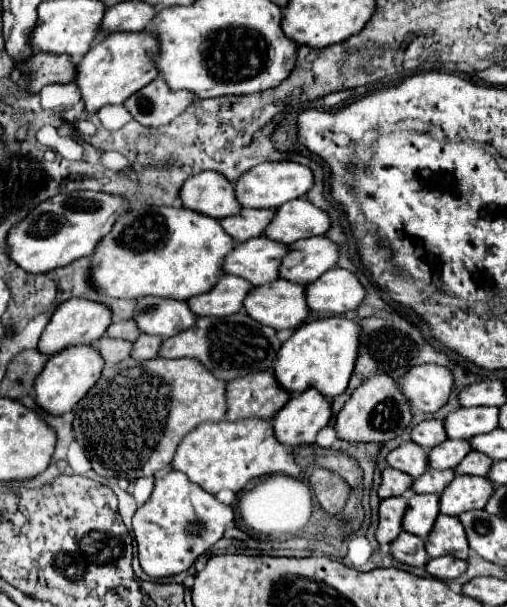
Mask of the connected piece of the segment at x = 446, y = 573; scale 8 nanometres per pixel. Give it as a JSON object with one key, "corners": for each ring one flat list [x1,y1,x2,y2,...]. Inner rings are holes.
{"corners":[[441,556,441,558,431,558,425,564,425,570,429,576,445,580,445,578,457,578,461,572,465,572,465,560,453,558,453,556]]}

